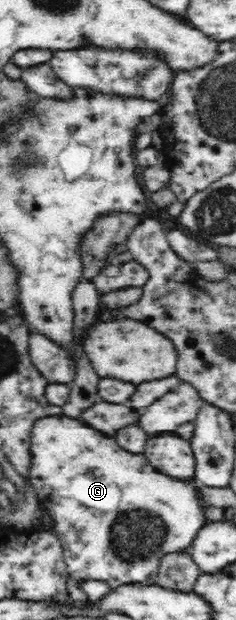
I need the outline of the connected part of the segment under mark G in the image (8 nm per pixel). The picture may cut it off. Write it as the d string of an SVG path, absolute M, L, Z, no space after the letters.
M67 416L43 418L35 424L31 436L32 460L28 478L41 504L53 516L53 525L47 529L61 541L70 580L103 581L112 591L127 584L155 585L164 556L187 552L201 527L209 523L200 484L195 478L177 480L177 477L153 470L143 454L123 450L115 438L81 426Z

